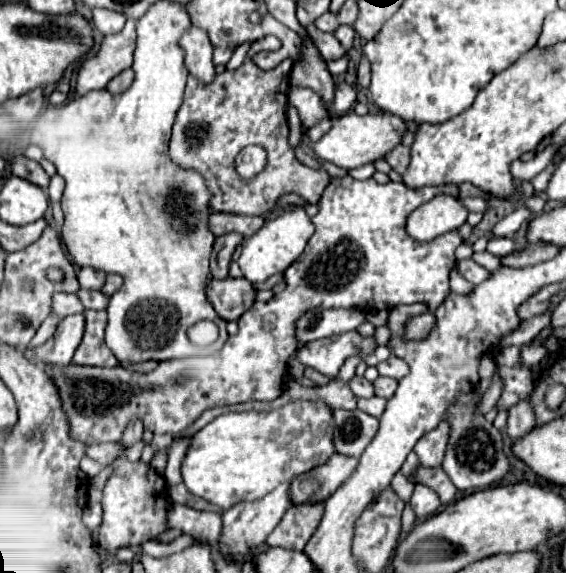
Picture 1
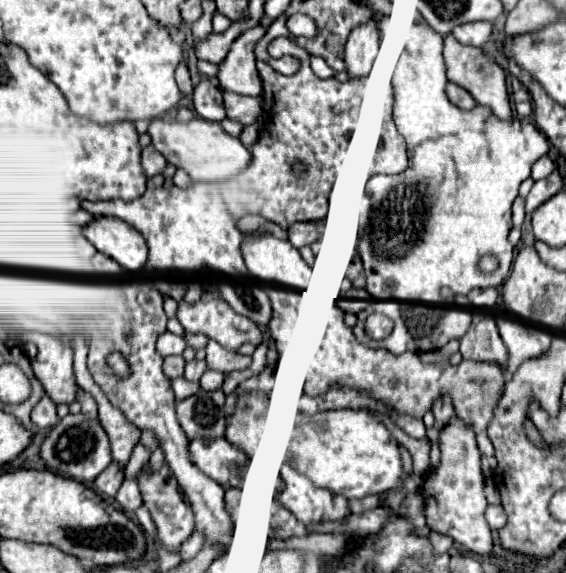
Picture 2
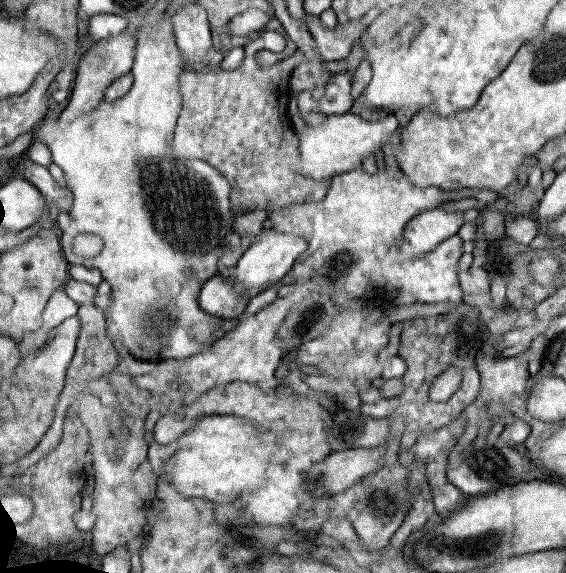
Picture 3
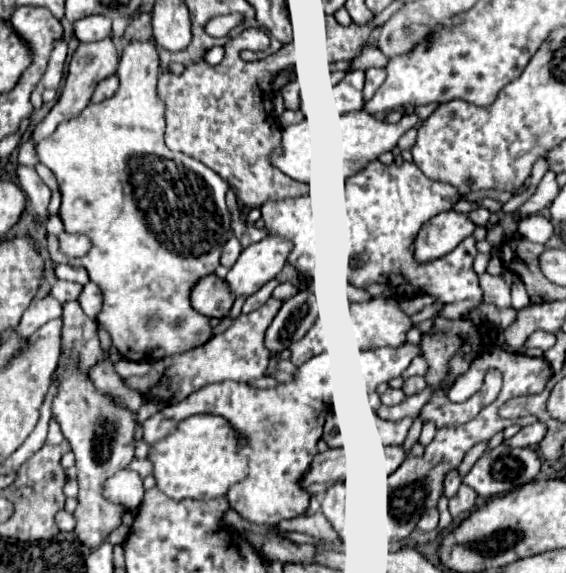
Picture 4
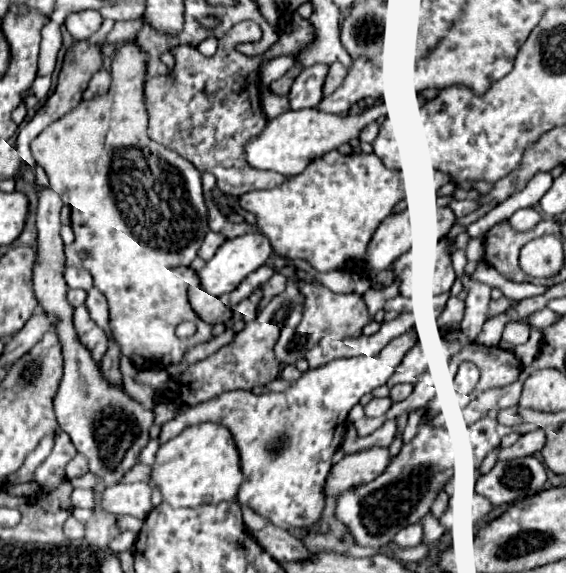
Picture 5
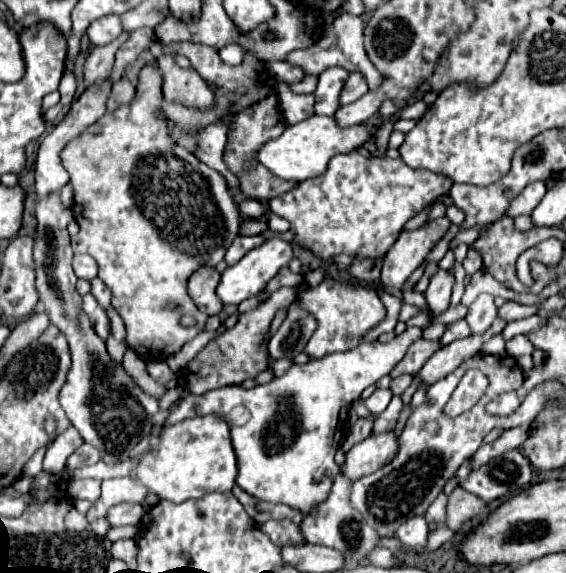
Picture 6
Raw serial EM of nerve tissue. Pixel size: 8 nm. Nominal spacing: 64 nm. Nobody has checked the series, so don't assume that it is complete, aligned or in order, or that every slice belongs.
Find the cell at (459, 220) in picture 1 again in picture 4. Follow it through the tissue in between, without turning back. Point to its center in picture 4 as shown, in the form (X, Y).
(441, 235)

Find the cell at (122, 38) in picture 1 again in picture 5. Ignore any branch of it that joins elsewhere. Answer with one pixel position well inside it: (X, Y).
(83, 60)

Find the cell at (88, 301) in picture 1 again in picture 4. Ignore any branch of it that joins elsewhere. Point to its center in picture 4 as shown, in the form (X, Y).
(64, 291)

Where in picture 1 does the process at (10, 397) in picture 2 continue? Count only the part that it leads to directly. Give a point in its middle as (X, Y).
(555, 396)

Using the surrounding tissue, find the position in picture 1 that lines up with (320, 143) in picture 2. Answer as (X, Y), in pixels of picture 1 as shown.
(233, 135)

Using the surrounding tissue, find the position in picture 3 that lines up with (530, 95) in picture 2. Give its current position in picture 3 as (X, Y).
(52, 84)

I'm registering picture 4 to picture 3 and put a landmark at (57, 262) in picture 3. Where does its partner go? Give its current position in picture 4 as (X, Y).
(42, 262)

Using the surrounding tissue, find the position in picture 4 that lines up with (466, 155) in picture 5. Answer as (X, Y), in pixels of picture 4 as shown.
(476, 163)

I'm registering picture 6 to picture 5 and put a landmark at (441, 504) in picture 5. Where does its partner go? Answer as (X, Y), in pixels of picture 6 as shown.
(440, 496)

